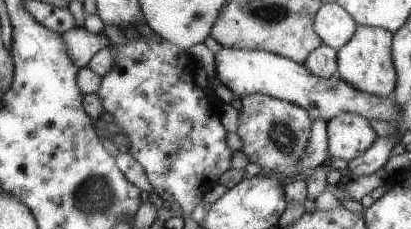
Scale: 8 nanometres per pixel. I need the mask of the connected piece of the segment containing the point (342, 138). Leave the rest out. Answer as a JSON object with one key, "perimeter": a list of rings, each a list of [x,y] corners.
{"perimeter":[[[338,113],[327,122],[327,151],[346,162],[362,154],[375,141],[371,122],[360,115]]]}

